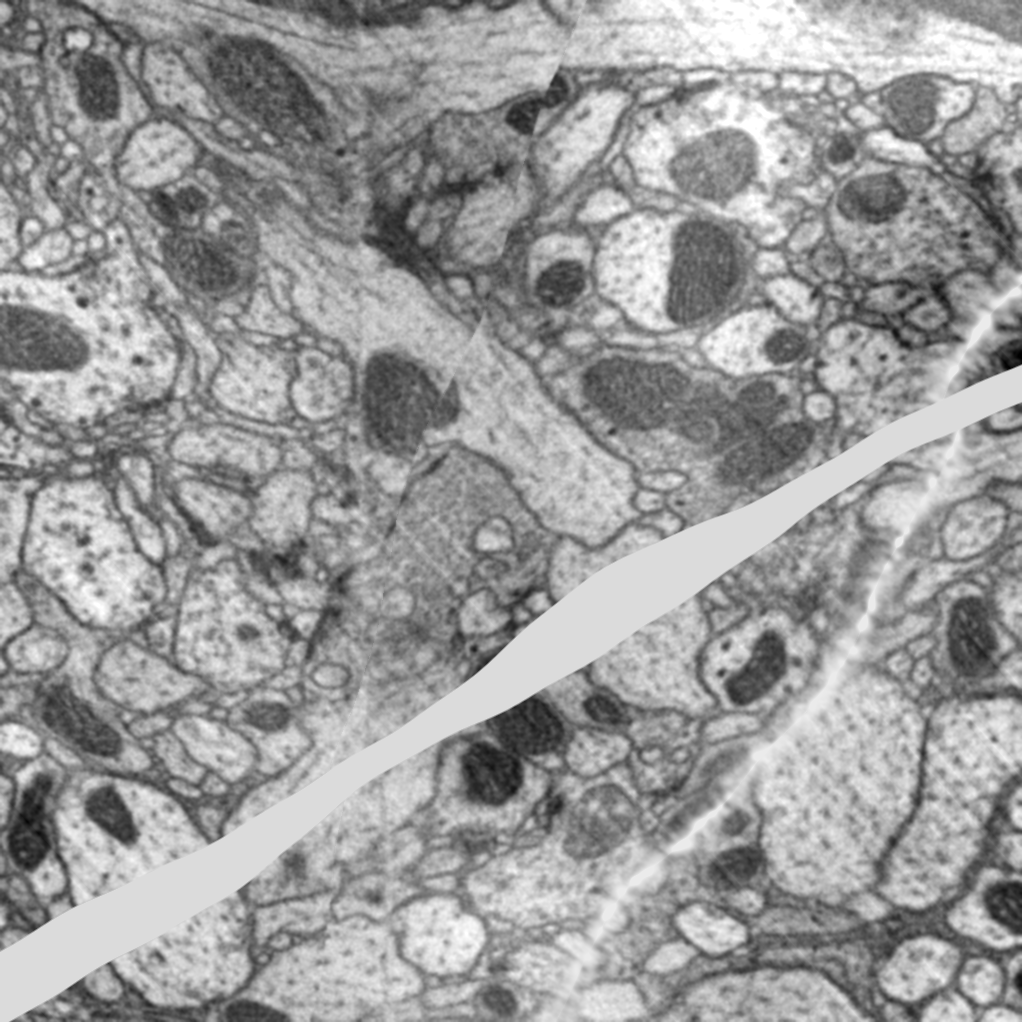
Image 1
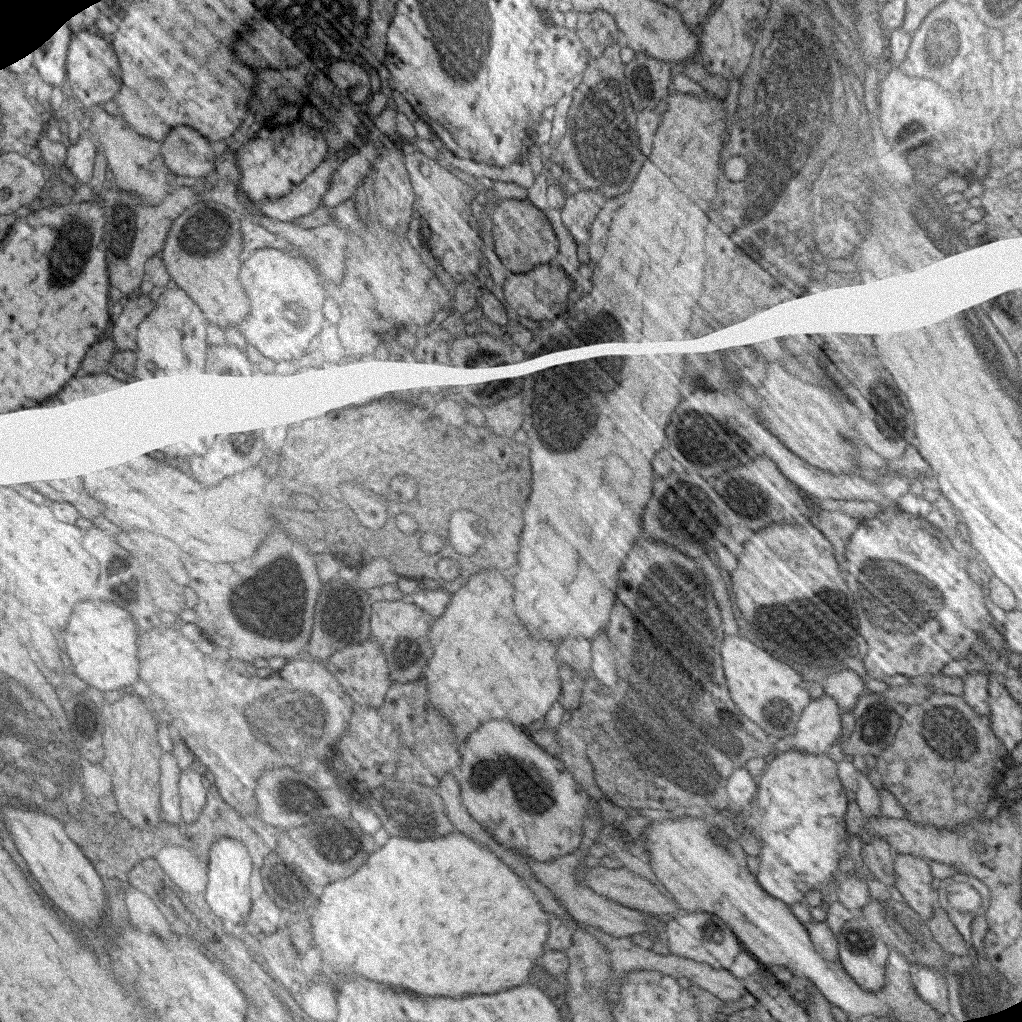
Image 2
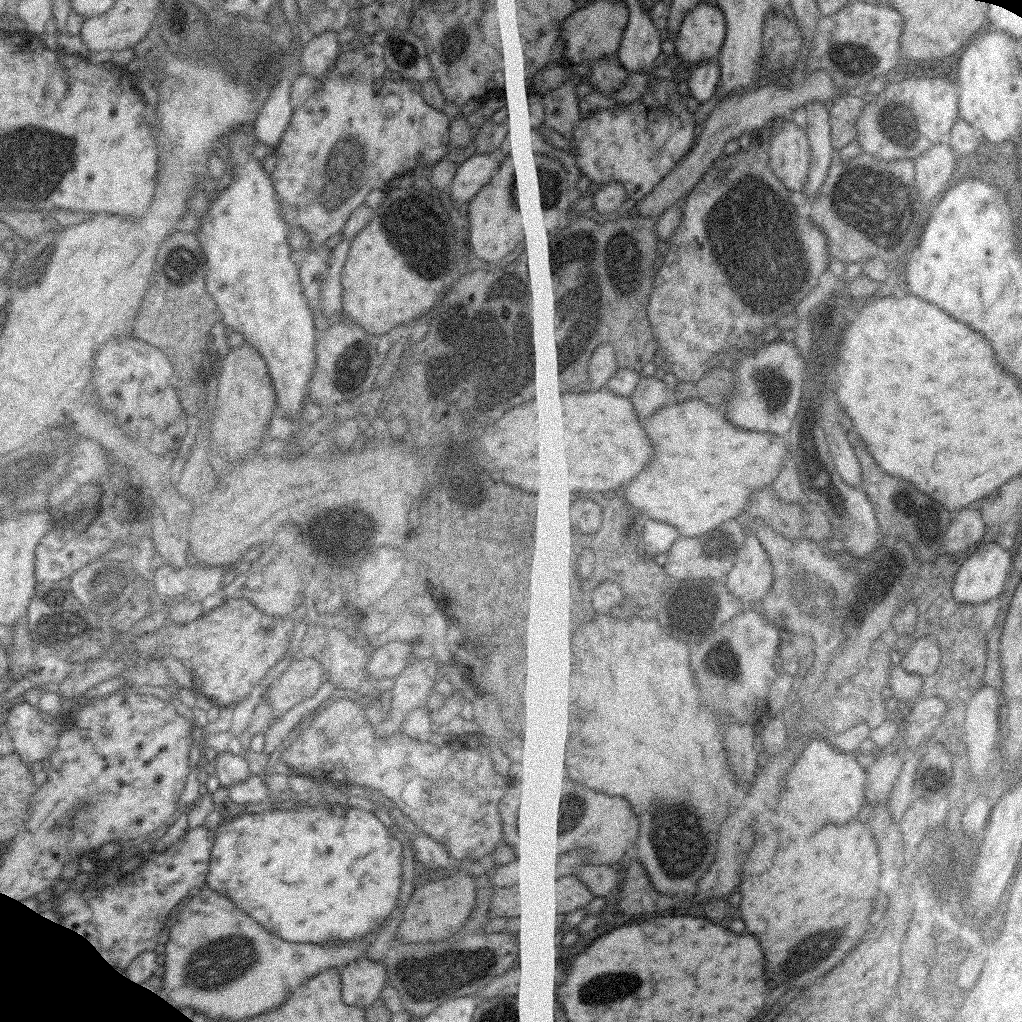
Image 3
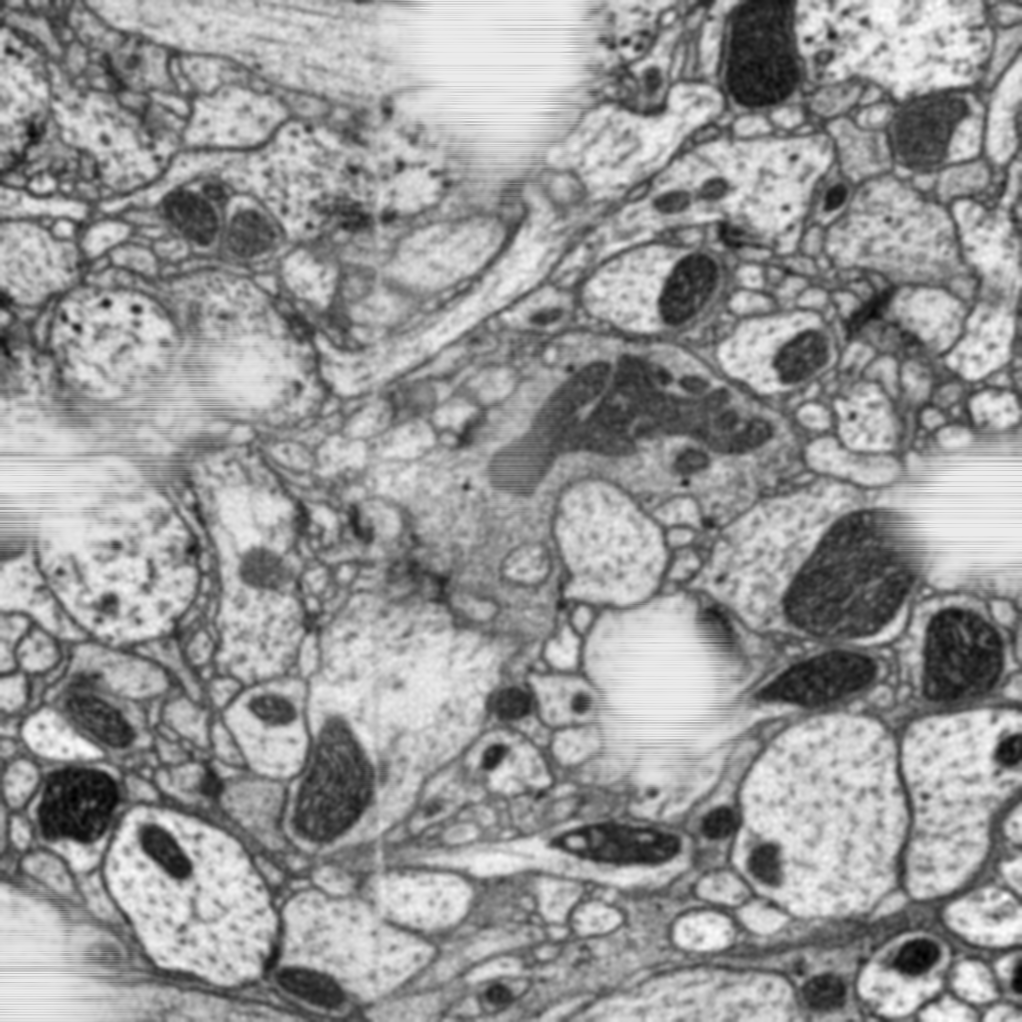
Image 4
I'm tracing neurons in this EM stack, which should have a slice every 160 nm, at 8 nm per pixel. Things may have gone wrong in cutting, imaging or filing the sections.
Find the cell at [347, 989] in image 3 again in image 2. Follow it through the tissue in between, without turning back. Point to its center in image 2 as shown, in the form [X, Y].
[185, 152]

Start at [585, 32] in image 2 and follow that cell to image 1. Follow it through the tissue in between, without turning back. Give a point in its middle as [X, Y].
[100, 207]

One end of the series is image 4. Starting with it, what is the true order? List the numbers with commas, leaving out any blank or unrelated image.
4, 3, 1, 2

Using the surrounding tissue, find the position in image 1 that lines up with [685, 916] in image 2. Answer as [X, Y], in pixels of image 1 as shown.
[945, 526]

